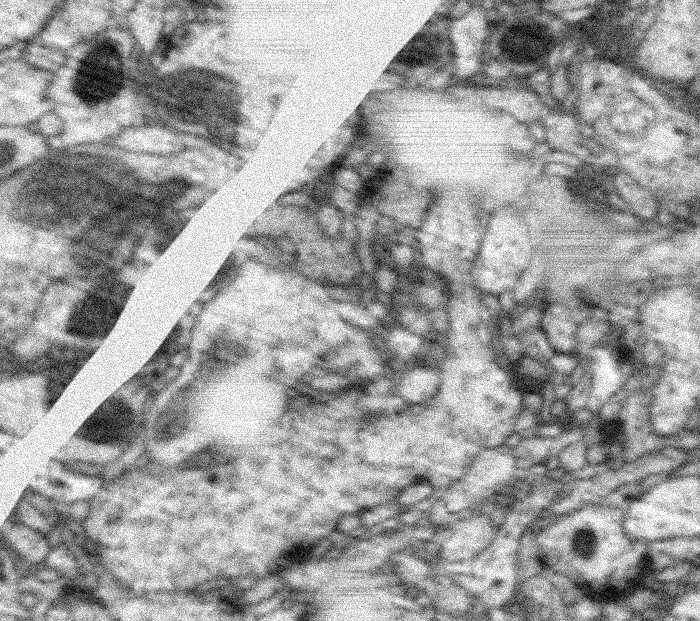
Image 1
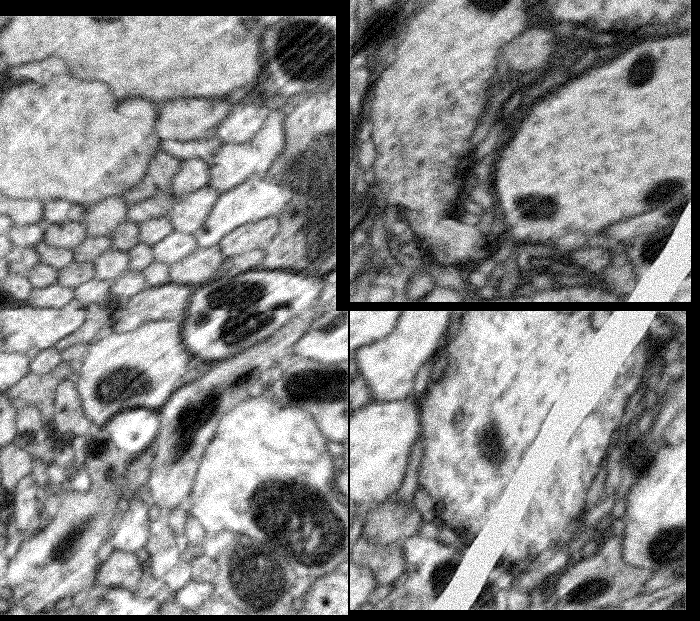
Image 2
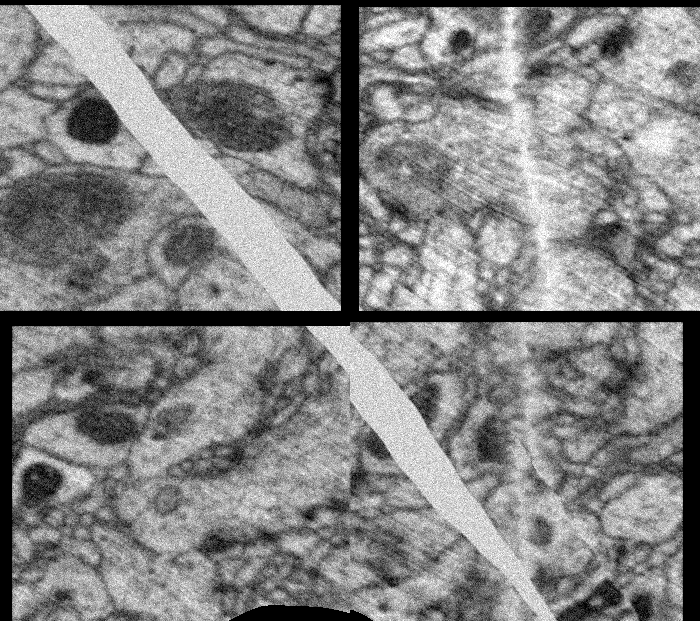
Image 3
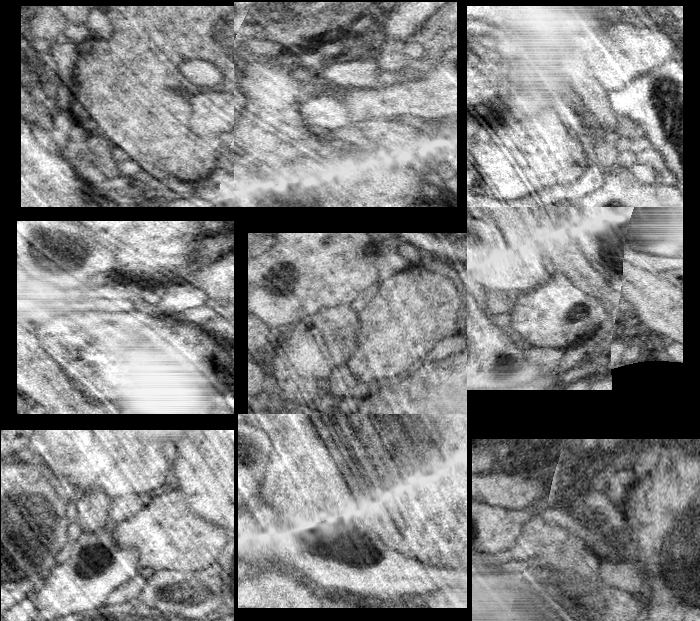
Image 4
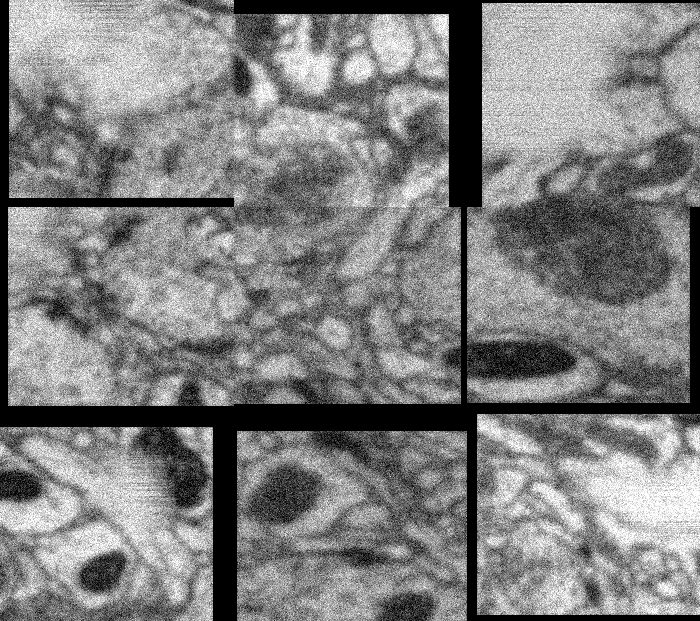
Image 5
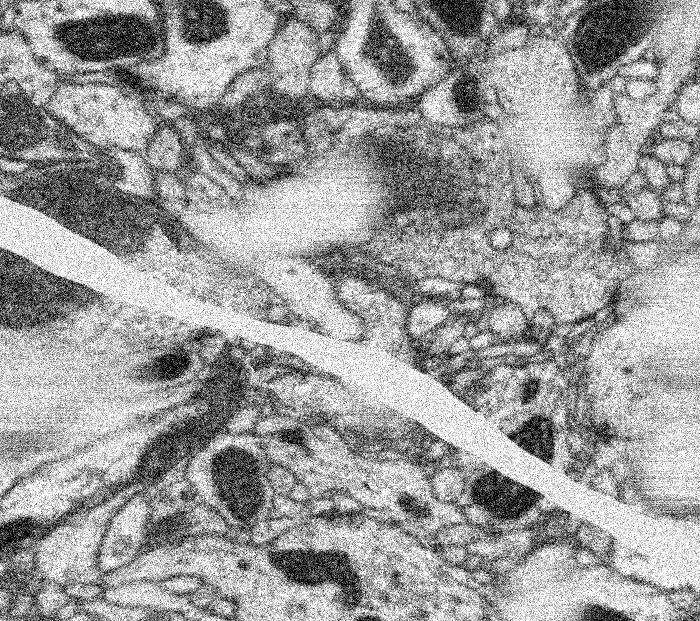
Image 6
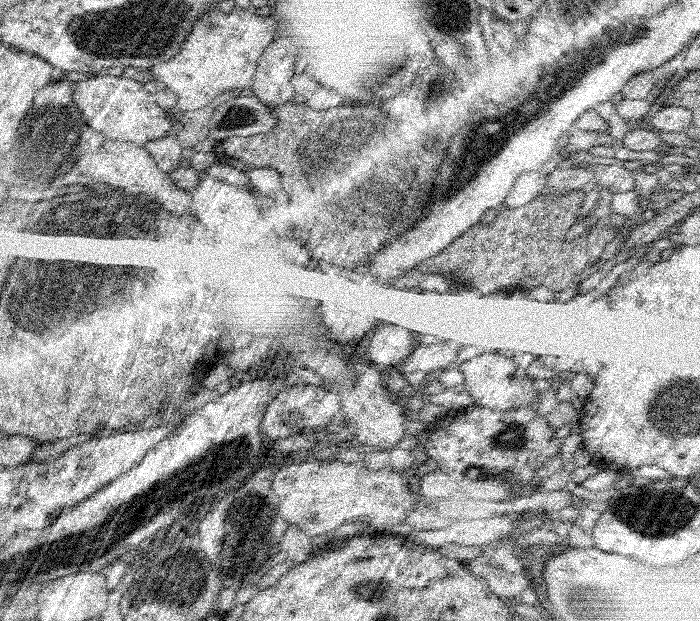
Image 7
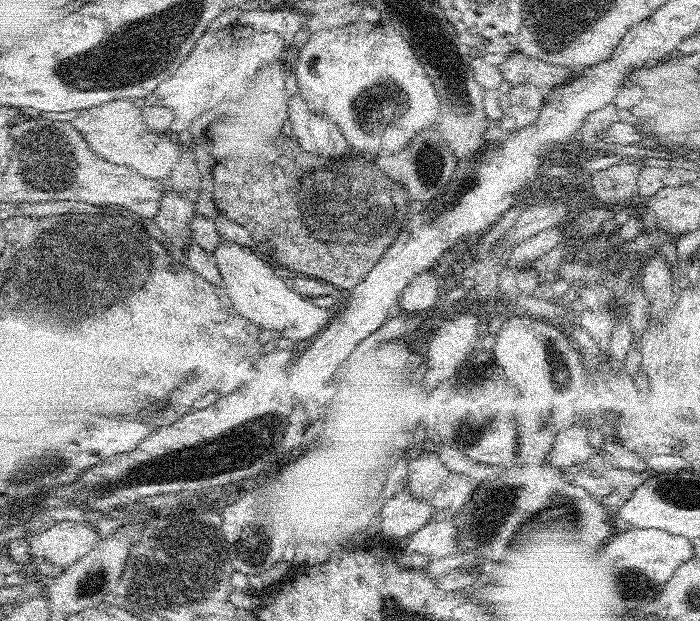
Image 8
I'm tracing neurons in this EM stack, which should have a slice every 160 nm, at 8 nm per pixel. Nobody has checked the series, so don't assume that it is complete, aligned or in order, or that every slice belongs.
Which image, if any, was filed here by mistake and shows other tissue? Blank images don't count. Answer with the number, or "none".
2

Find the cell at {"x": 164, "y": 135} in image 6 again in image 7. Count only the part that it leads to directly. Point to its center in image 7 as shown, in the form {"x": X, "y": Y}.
{"x": 164, "y": 149}

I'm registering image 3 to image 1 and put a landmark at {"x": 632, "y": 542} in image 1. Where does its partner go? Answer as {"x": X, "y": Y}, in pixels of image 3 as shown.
{"x": 598, "y": 535}

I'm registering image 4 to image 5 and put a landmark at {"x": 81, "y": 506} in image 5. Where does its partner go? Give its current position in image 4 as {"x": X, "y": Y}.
{"x": 544, "y": 271}

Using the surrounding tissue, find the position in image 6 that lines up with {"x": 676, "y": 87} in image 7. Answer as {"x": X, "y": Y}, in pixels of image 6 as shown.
{"x": 699, "y": 65}

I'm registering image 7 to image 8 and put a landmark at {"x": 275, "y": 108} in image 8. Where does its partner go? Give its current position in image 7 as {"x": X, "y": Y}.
{"x": 275, "y": 102}

